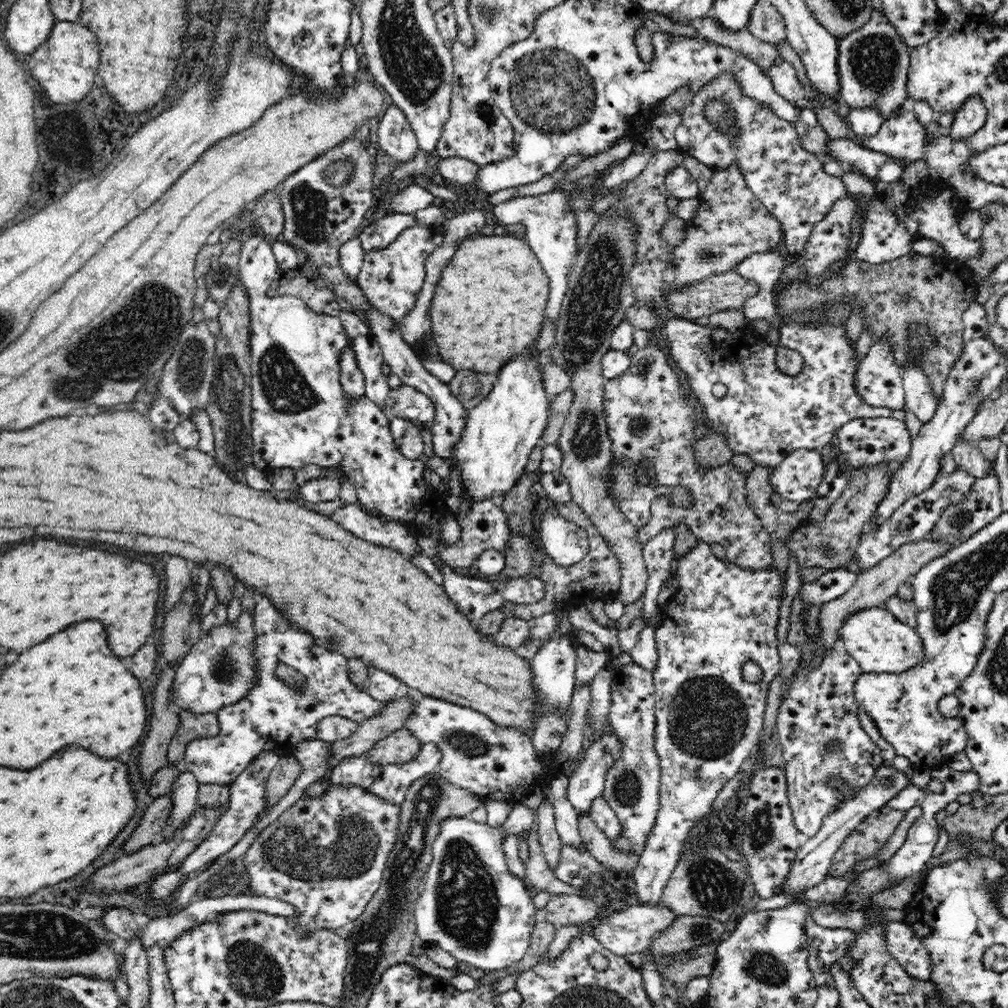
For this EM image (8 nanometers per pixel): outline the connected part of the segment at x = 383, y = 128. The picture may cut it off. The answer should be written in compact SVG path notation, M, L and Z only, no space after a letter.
M393 103L388 104L386 114L382 114L378 122L378 144L394 158L396 167L410 161L419 150L415 132L406 115Z

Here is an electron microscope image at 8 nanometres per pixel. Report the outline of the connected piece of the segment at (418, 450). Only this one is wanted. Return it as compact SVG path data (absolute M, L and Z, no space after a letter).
M391 417L390 429L398 450L409 459L420 459L424 454L421 426L400 417Z

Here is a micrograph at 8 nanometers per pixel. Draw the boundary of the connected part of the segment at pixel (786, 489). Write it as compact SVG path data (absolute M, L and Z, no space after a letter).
M798 449L772 470L769 482L782 500L807 507L825 472L820 450Z

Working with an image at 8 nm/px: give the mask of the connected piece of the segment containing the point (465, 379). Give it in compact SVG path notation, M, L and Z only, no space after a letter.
M460 370L448 386L458 403L469 410L491 394L497 376L497 373L484 374L474 370Z

